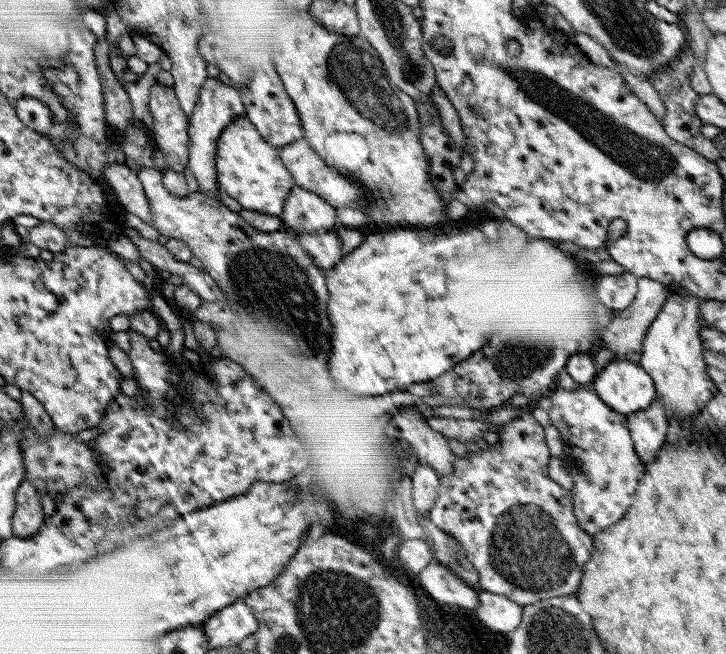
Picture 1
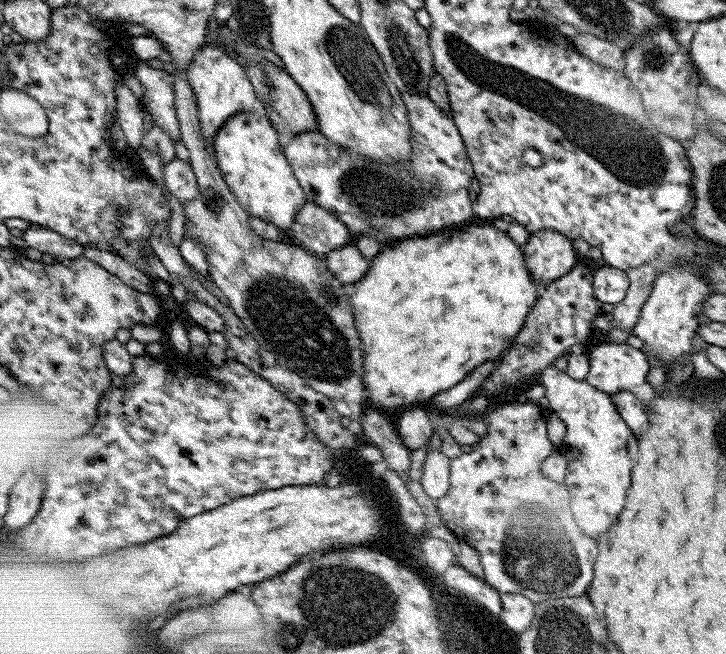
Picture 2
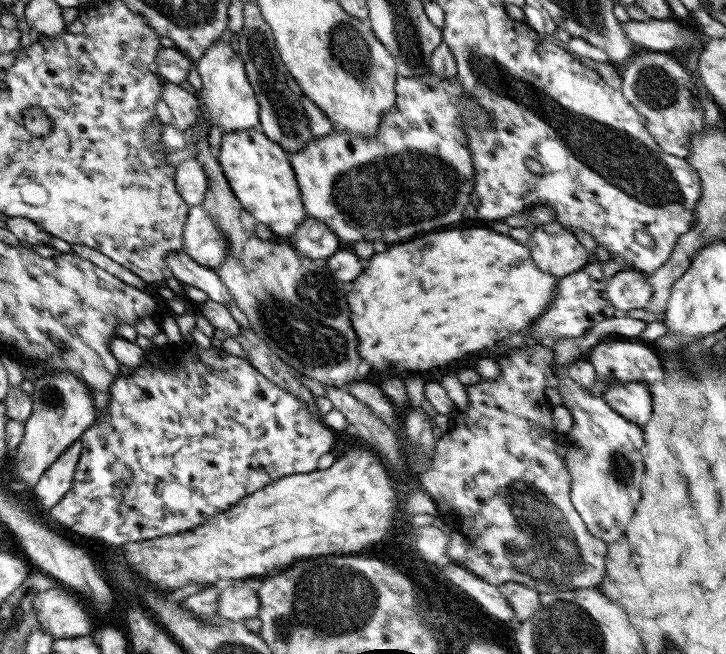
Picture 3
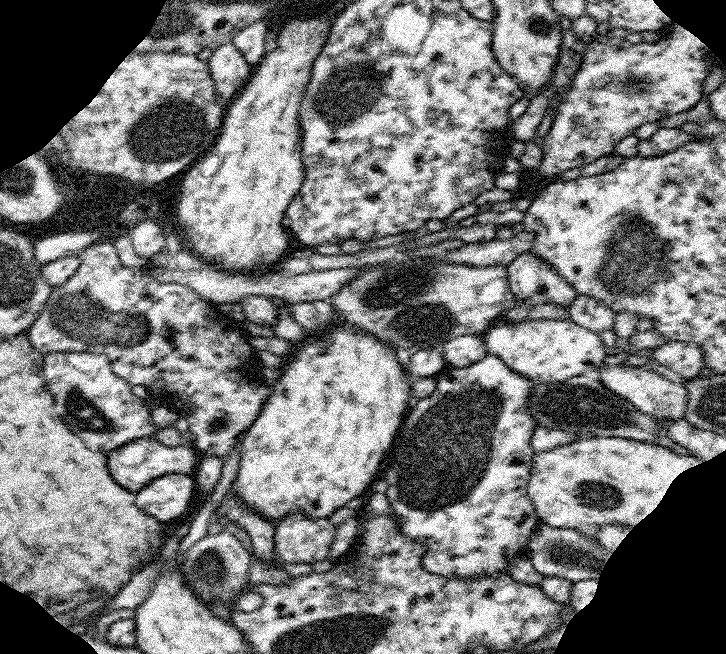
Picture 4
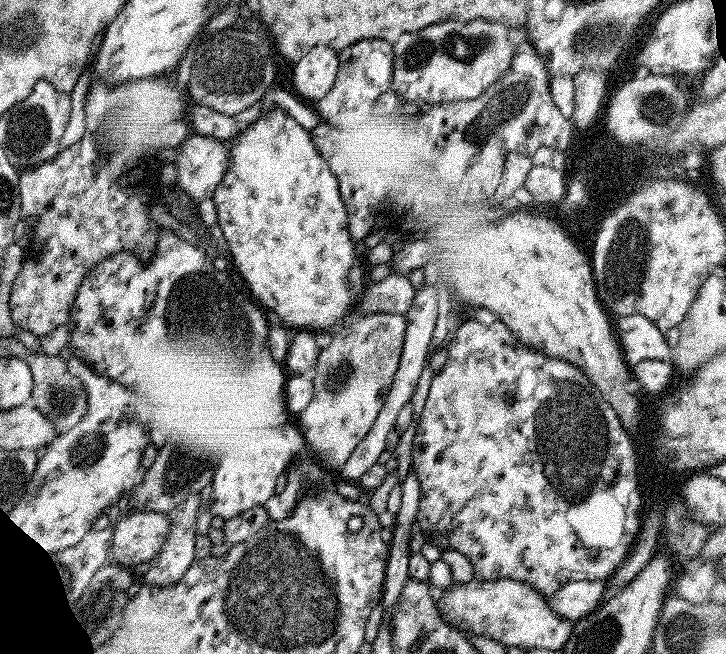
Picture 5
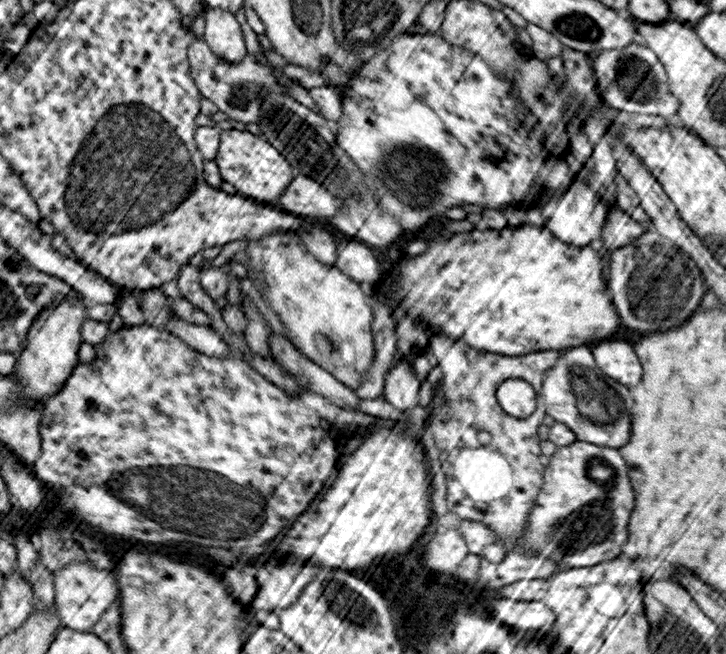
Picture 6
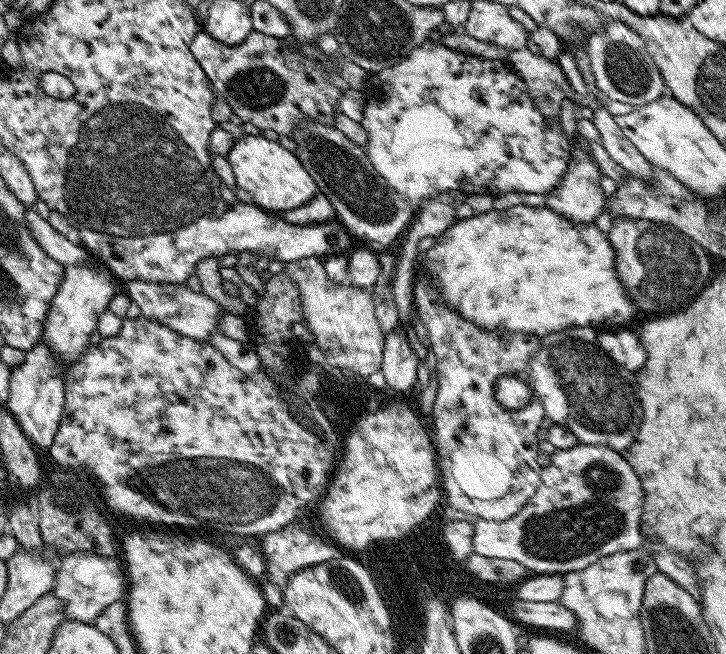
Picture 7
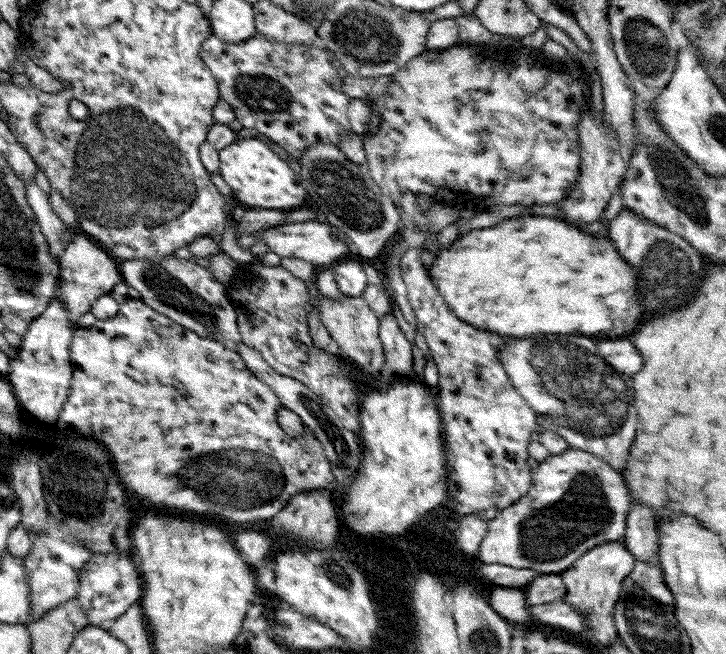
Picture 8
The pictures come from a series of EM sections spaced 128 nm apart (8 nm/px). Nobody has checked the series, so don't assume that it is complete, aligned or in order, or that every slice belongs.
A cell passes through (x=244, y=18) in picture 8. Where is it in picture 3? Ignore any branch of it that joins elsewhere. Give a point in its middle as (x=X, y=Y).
(x=233, y=104)

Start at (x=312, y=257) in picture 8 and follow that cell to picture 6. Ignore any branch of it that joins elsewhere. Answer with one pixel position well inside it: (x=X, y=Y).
(x=103, y=107)

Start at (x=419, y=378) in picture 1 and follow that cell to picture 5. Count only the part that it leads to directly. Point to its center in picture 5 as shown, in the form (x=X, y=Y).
(x=280, y=209)

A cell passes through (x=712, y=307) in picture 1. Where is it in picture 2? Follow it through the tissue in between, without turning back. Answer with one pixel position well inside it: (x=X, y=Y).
(x=723, y=309)

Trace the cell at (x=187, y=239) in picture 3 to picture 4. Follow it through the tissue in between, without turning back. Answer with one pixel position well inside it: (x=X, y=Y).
(x=531, y=281)

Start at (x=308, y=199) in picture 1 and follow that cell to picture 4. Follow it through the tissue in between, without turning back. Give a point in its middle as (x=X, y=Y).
(x=462, y=351)

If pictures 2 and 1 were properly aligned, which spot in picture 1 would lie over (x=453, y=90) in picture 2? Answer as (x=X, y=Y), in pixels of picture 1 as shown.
(x=454, y=80)

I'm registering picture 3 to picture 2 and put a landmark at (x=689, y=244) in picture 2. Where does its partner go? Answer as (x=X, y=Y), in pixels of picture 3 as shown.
(x=710, y=255)

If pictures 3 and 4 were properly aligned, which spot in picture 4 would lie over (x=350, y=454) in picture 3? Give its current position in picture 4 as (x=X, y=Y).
(x=273, y=235)

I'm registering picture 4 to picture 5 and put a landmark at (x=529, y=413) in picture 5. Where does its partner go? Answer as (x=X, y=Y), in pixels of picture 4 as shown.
(x=349, y=140)

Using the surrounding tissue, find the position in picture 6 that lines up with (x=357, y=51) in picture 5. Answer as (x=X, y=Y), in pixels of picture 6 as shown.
(x=625, y=414)

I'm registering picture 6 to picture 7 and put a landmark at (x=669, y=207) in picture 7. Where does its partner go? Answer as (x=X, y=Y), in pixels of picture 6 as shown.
(x=669, y=219)

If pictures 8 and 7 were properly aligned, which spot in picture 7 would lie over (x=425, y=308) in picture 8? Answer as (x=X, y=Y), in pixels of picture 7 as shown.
(x=437, y=299)

